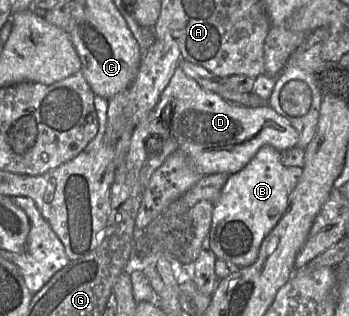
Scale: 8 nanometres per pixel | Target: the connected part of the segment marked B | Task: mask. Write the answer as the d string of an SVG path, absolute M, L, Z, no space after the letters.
M262 146L240 171L229 175L219 198L214 203L209 232L209 245L217 259L238 268L252 265L265 237L277 225L288 206L282 174L285 166L274 147Z

